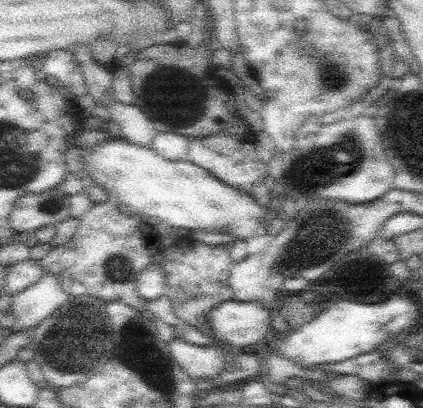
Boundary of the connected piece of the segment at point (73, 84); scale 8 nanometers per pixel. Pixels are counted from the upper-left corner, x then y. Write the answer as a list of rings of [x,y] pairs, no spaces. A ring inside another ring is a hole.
[[[51,51],[43,59],[45,63],[40,72],[42,76],[55,77],[62,84],[61,89],[74,99],[88,93],[84,72],[74,51]]]

